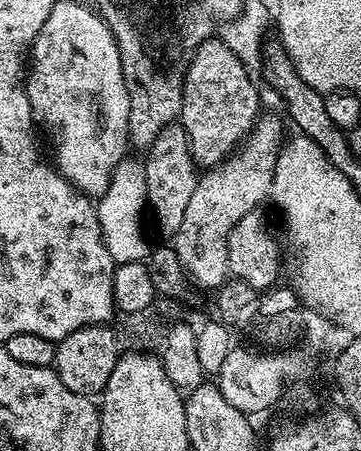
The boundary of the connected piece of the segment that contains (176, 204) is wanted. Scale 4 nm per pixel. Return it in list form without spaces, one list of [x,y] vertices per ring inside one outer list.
[[[180,123],[163,127],[159,135],[147,147],[149,153],[143,157],[146,175],[146,199],[151,221],[157,224],[162,238],[172,239],[183,223],[183,215],[191,204],[191,195],[195,195],[195,187],[199,176],[199,167],[193,162],[189,150],[189,140],[185,128]]]

